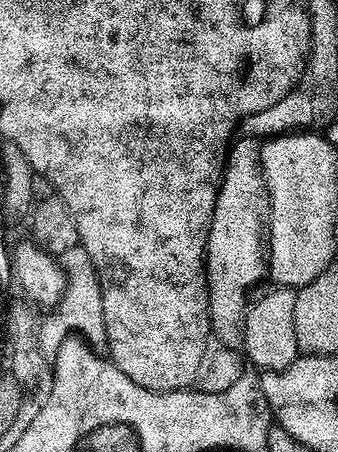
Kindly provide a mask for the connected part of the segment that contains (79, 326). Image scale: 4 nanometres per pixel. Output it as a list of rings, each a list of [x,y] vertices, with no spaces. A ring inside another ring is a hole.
[[[78,244],[70,247],[70,251],[66,251],[62,255],[62,264],[64,273],[69,276],[74,271],[74,277],[68,277],[68,287],[64,292],[63,300],[59,302],[56,314],[53,315],[50,329],[44,330],[43,350],[49,359],[56,358],[62,345],[69,341],[73,335],[93,351],[103,350],[108,341],[102,315],[100,280],[90,255],[86,255],[86,251]]]

